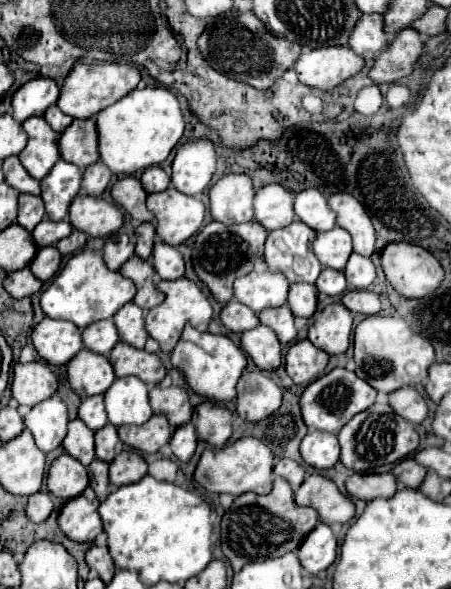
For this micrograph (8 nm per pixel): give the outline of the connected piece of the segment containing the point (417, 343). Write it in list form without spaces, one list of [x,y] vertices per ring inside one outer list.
[[[367,316],[355,328],[355,364],[357,376],[369,382],[379,392],[393,392],[409,384],[419,384],[427,378],[429,366],[435,362],[433,344],[419,336],[401,316]]]

